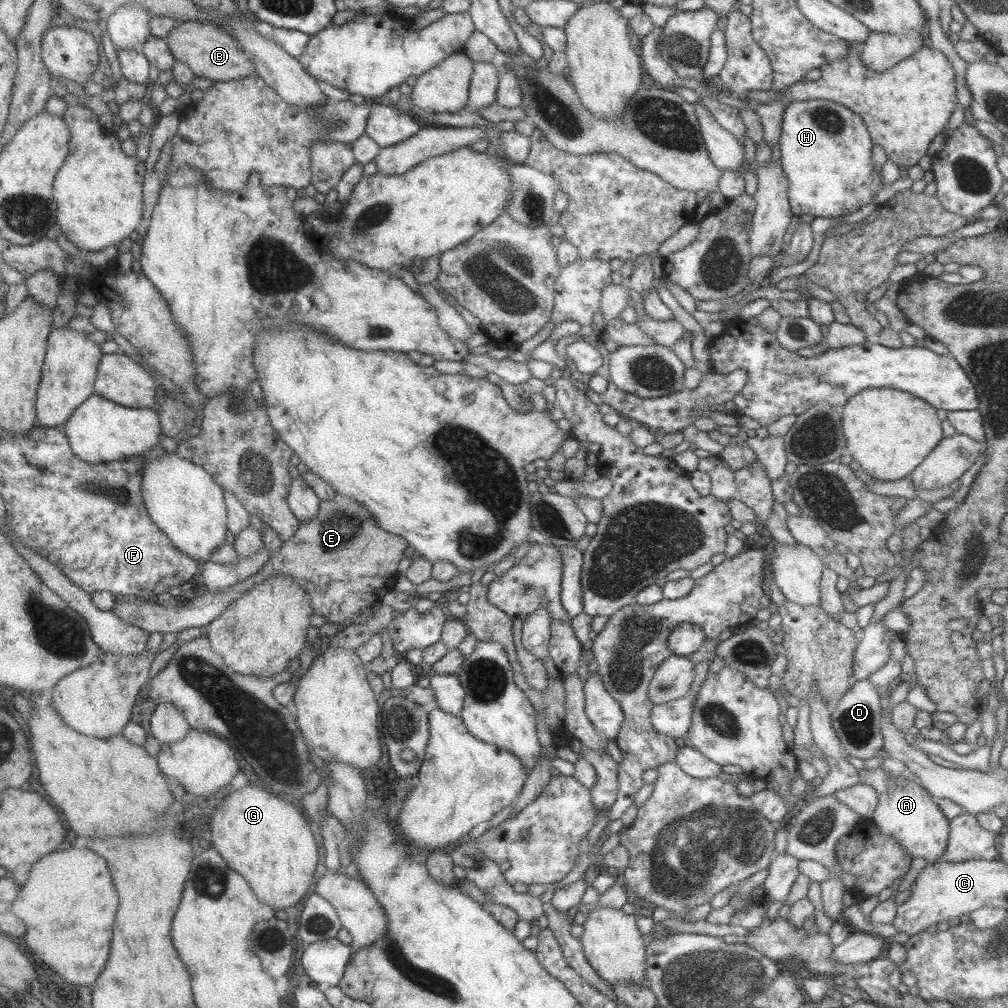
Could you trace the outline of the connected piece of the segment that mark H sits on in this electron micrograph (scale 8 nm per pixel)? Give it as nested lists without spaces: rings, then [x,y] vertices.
[[[828,100],[789,102],[782,113],[779,136],[782,172],[788,180],[788,202],[794,215],[812,214],[818,218],[838,218],[852,214],[862,206],[872,203],[874,196],[883,188],[881,172],[876,171],[872,161],[871,139],[863,120],[849,108]]]

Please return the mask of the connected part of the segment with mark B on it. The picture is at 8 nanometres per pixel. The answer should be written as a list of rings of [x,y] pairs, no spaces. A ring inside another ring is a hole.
[[[181,22],[166,37],[169,49],[176,61],[180,61],[200,78],[210,78],[213,83],[254,77],[255,70],[248,55],[240,49],[238,41],[231,32],[219,28],[216,24],[202,22]]]

